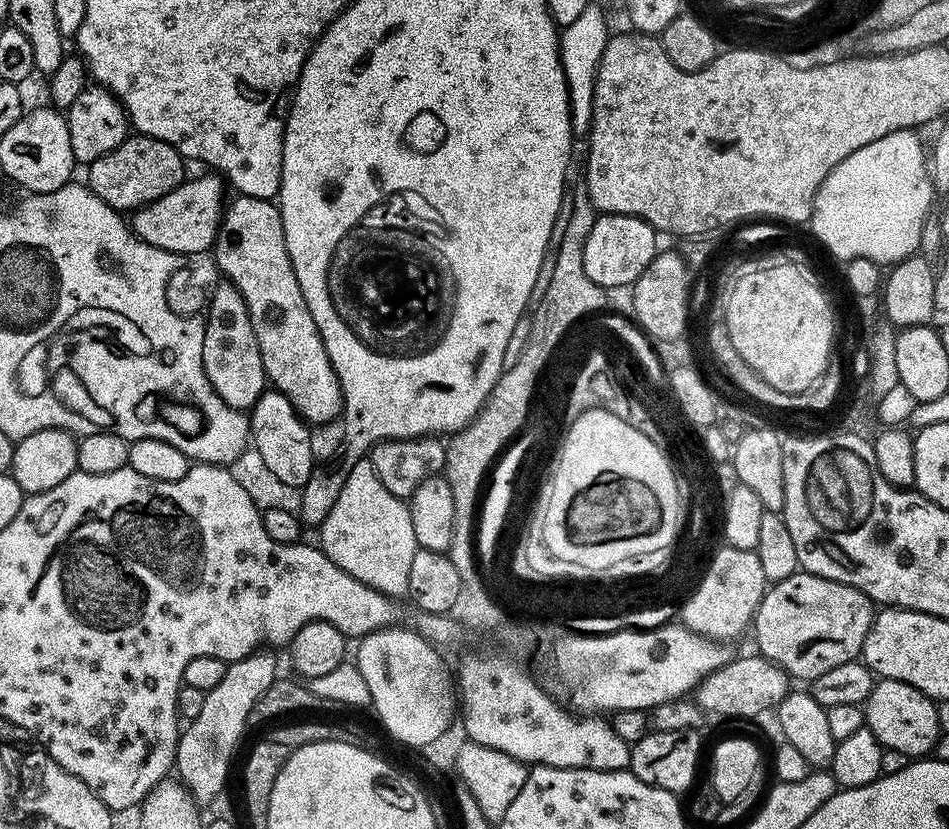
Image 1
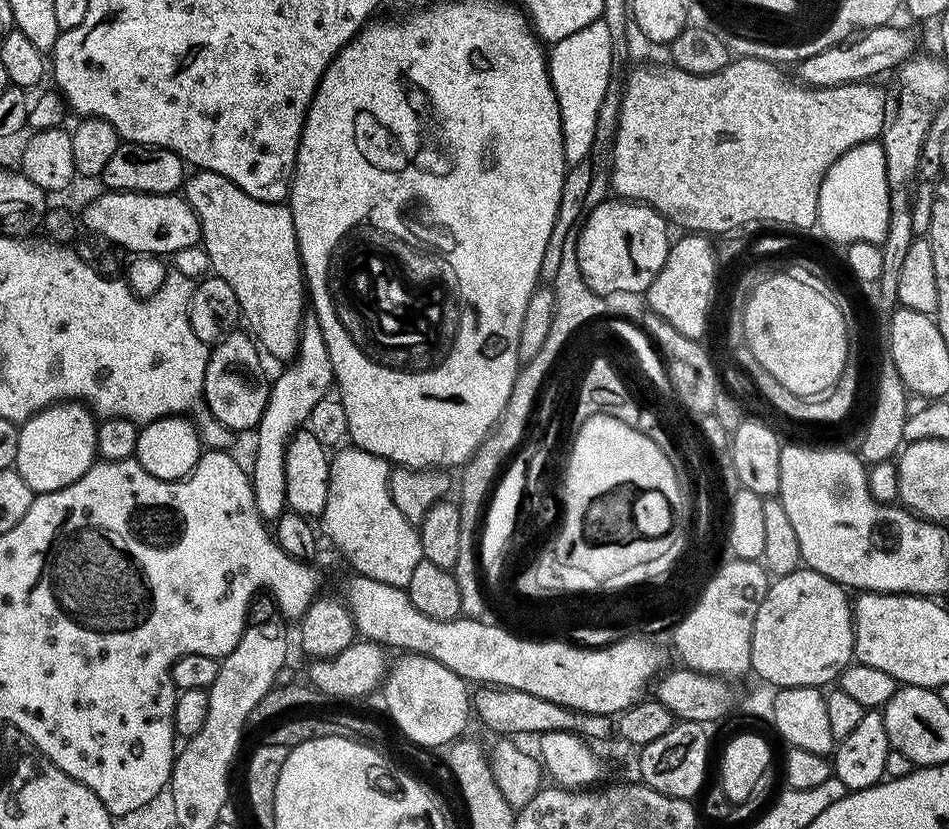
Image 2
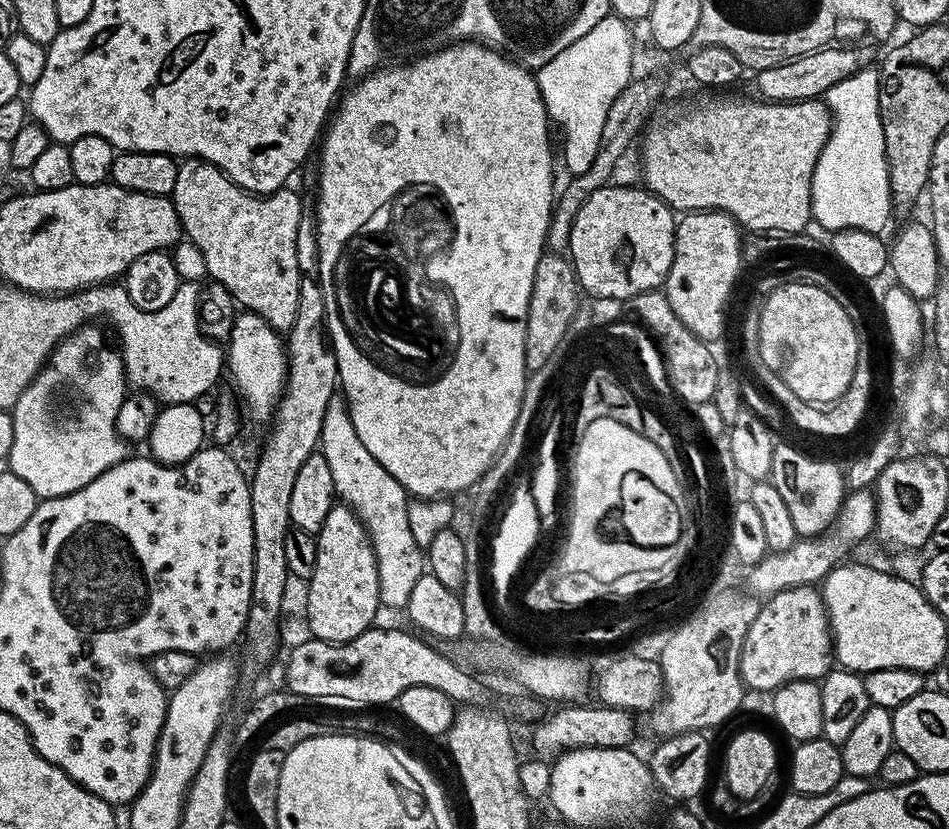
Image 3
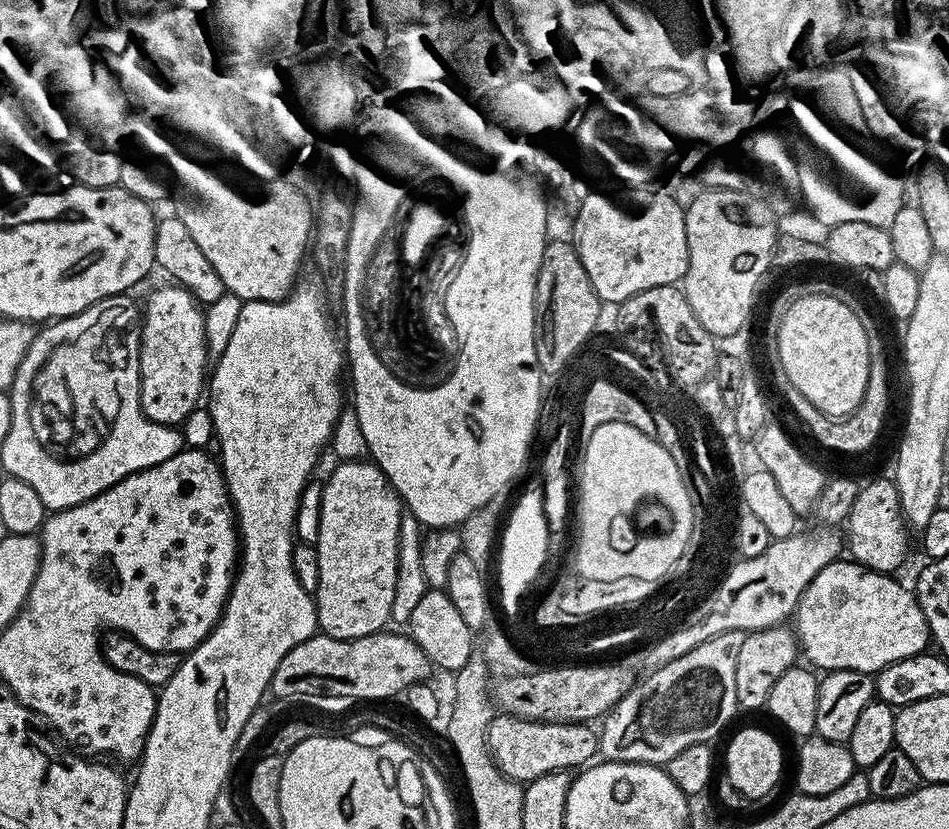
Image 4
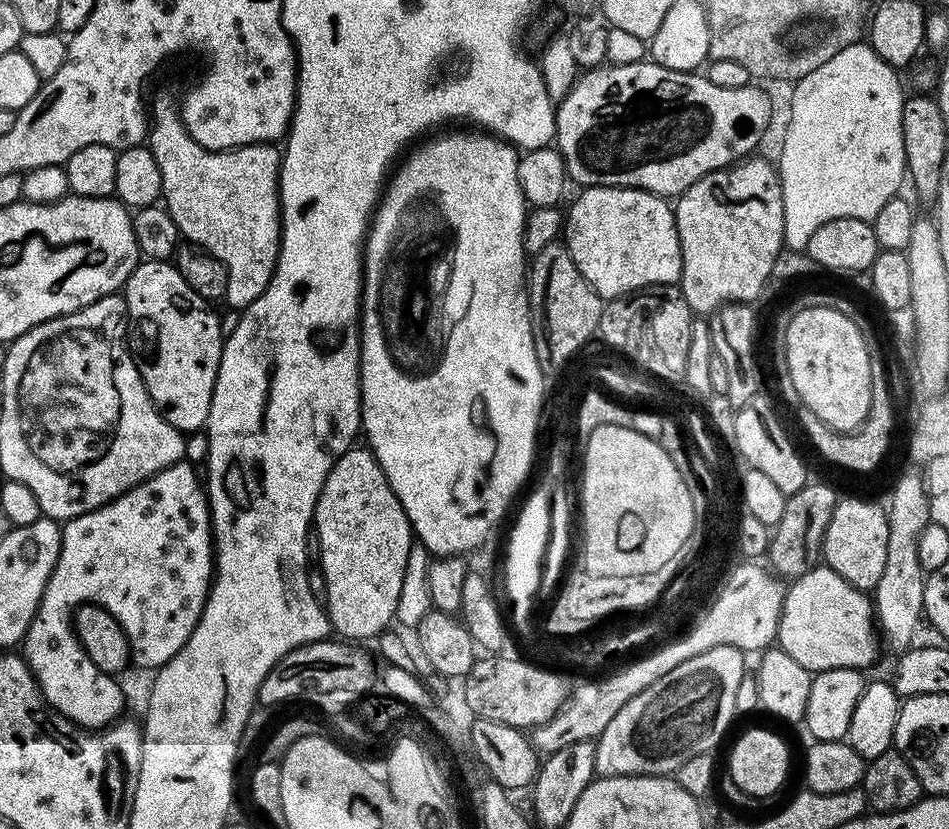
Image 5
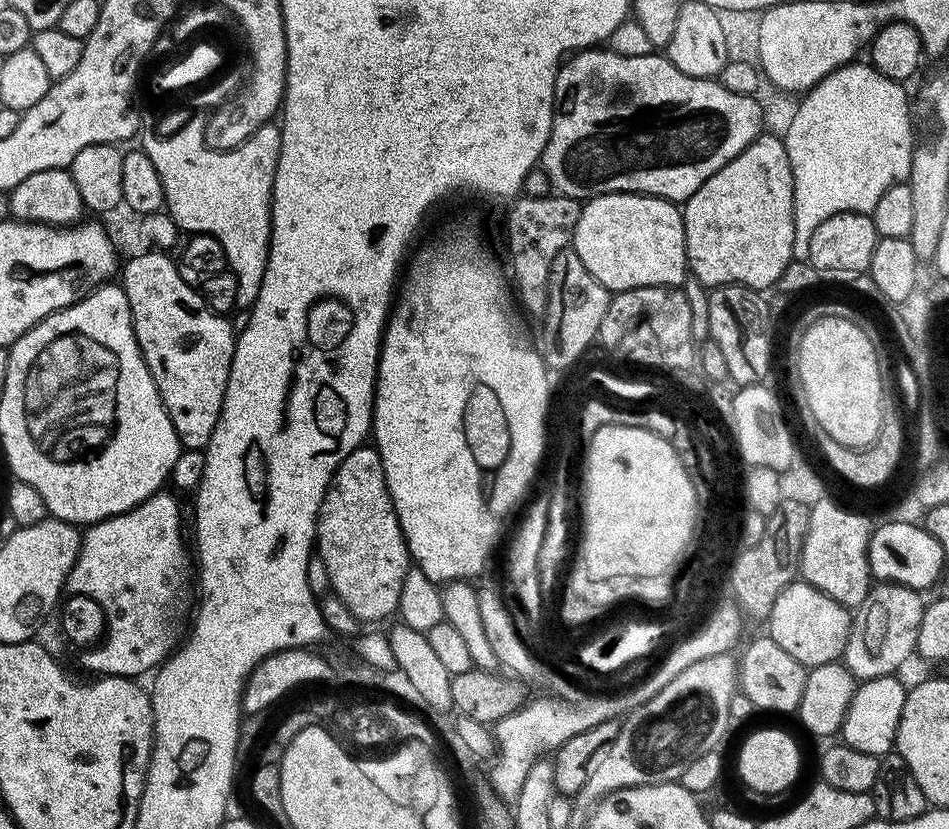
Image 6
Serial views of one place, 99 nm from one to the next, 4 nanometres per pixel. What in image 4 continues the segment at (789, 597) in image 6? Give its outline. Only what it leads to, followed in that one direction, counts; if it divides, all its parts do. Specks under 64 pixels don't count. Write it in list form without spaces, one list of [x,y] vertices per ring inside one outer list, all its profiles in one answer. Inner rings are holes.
[[[848,558],[835,560],[833,564],[823,568],[814,582],[806,586],[806,590],[800,595],[800,601],[796,603],[794,631],[803,659],[805,656],[809,665],[822,668],[820,670],[875,674],[902,658],[921,655],[927,649],[924,647],[930,644],[928,623],[913,589],[903,588],[896,578],[887,572],[864,568]]]

